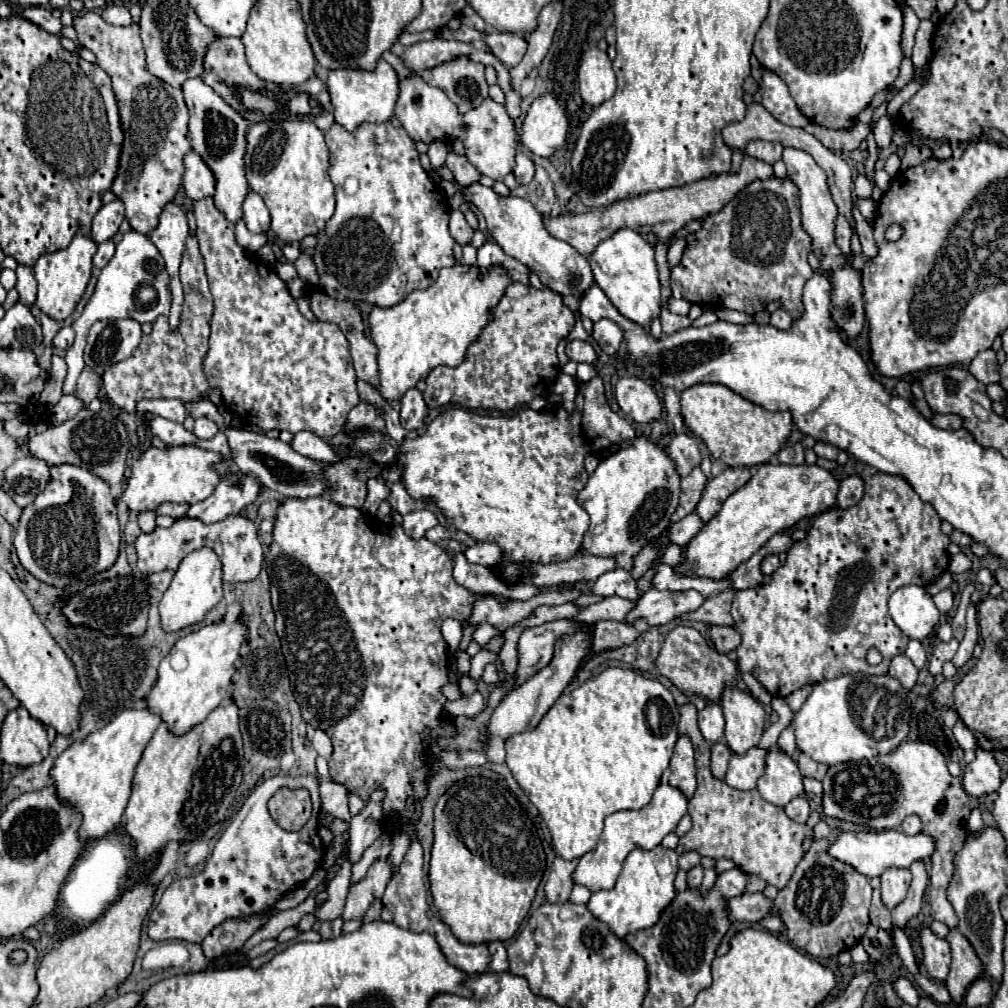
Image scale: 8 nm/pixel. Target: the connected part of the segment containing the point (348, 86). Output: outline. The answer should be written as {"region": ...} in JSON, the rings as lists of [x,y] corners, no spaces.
{"region":[[[380,58],[376,62],[376,68],[372,72],[364,70],[364,68],[338,68],[338,70],[330,70],[328,78],[326,78],[326,88],[328,88],[328,94],[330,94],[330,102],[334,106],[334,122],[340,124],[340,126],[344,126],[348,132],[352,132],[362,122],[382,124],[382,122],[386,122],[386,120],[392,118],[392,114],[394,114],[394,102],[396,102],[396,96],[398,96],[398,76],[392,70],[392,66],[386,60]]]}

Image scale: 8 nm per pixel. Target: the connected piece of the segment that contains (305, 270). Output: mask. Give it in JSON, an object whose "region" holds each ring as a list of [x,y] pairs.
{"region":[[[306,250],[300,252],[300,256],[296,258],[294,266],[296,266],[296,270],[298,270],[298,276],[300,276],[308,286],[318,286],[318,272],[316,272],[316,266],[314,266],[312,256],[310,256]]]}

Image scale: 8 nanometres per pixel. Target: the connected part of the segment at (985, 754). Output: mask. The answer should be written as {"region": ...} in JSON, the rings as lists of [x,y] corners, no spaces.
{"region":[[[978,748],[976,758],[970,764],[966,764],[964,778],[962,778],[964,790],[970,796],[980,798],[990,792],[996,792],[1000,782],[1002,782],[1002,772],[1000,772],[1000,766],[996,764],[992,752]]]}

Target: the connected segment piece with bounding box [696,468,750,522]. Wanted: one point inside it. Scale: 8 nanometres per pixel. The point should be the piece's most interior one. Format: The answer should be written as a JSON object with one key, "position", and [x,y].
{"position":[718,489]}

